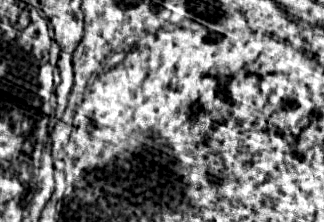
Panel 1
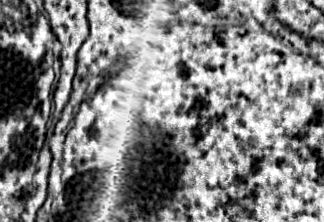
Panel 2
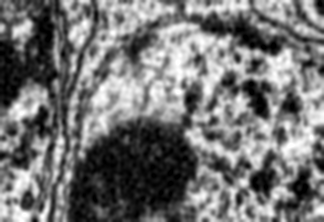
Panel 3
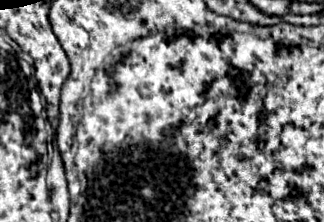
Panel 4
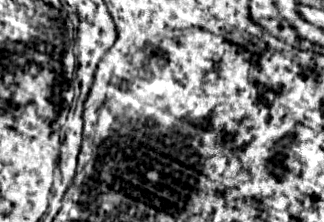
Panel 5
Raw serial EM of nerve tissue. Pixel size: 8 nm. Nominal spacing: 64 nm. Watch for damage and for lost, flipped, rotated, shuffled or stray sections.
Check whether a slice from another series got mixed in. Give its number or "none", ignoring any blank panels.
none

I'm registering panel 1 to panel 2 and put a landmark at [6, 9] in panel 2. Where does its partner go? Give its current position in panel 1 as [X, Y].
[3, 8]

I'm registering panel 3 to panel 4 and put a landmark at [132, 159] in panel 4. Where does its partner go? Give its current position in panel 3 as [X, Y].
[138, 138]

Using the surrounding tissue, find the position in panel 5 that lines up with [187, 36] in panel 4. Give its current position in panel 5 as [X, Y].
[233, 40]

